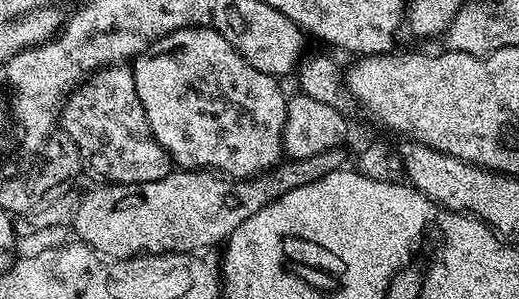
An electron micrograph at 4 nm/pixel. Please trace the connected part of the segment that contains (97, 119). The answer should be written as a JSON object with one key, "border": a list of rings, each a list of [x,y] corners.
{"border":[[[126,64],[109,65],[98,70],[82,87],[76,88],[64,100],[61,106],[61,129],[71,136],[70,144],[77,150],[84,166],[88,165],[104,182],[117,185],[136,185],[137,183],[153,183],[157,179],[165,179],[165,175],[173,172],[170,155],[157,143],[153,131],[149,127],[149,119],[145,115],[145,107],[137,95],[135,74]]]}

